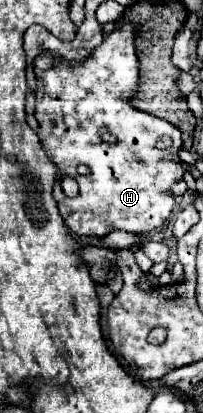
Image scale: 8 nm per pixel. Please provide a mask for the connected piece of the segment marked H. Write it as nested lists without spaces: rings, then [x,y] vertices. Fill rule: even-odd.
[[[126,22],[120,30],[104,34],[100,46],[92,50],[88,58],[82,62],[68,62],[66,58],[52,56],[48,50],[42,50],[34,58],[34,74],[38,78],[38,92],[36,92],[36,120],[40,122],[40,140],[48,152],[48,156],[58,166],[58,178],[72,176],[80,186],[80,196],[68,198],[60,184],[54,186],[54,198],[60,208],[60,216],[64,224],[78,236],[104,236],[112,230],[126,230],[132,234],[142,234],[160,228],[172,208],[174,196],[170,186],[182,180],[184,170],[178,160],[170,156],[178,156],[182,140],[180,130],[148,112],[136,110],[132,106],[132,98],[140,84],[138,72],[138,56],[134,48],[138,24]],[[78,164],[86,164],[90,174],[78,176]]]

